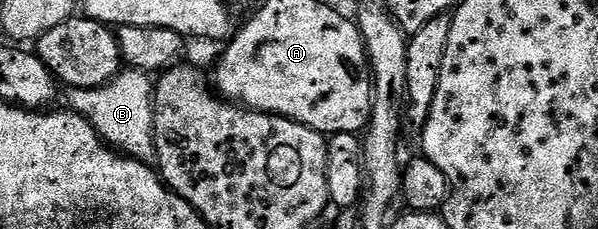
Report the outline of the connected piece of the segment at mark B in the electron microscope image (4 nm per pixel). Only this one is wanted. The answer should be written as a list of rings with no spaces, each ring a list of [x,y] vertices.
[[[124,69],[106,85],[101,87],[74,87],[67,93],[69,94],[67,106],[80,114],[100,134],[101,139],[109,147],[130,159],[155,160],[154,83],[149,72]]]

